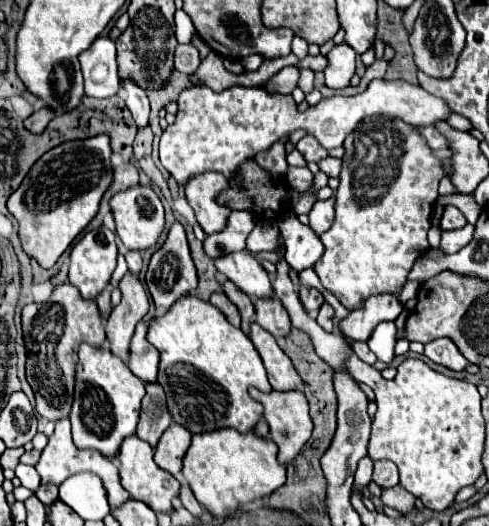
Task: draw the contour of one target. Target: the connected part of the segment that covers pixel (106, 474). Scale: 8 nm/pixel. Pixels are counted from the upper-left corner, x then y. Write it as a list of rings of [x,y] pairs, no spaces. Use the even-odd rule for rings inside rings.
[[[62,419],[56,423],[56,429],[54,433],[50,435],[48,439],[48,445],[44,447],[42,451],[42,457],[40,461],[36,463],[36,471],[42,479],[44,485],[60,485],[62,481],[66,481],[70,475],[74,473],[80,473],[80,471],[90,471],[94,475],[98,475],[104,483],[104,489],[108,493],[108,503],[110,503],[110,509],[118,509],[122,507],[128,499],[130,499],[130,493],[126,493],[126,489],[120,485],[120,477],[118,477],[118,467],[102,457],[98,451],[92,451],[92,449],[78,449],[74,443],[72,443],[72,435],[70,435],[70,421],[68,419]]]

